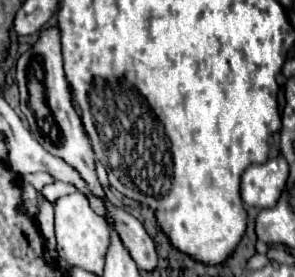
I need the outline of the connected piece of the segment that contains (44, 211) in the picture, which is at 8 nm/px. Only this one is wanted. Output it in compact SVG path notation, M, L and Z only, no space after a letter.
M38 193L38 229L50 249L56 249L56 239L54 239L54 205Z

